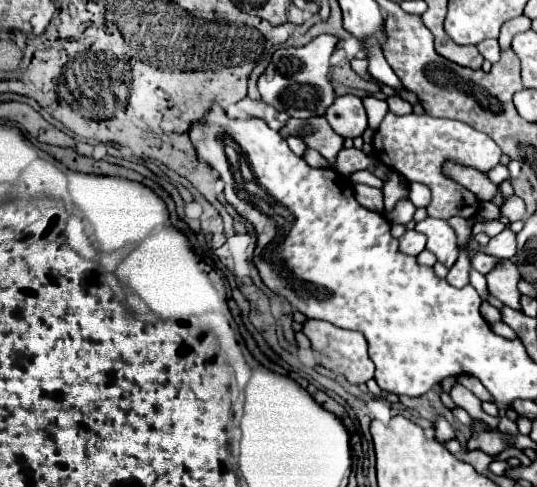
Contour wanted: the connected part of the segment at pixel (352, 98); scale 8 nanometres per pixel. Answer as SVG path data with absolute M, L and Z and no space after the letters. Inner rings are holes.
M346 93L334 99L330 109L326 109L326 119L330 127L342 137L360 137L368 127L368 115L360 97Z

